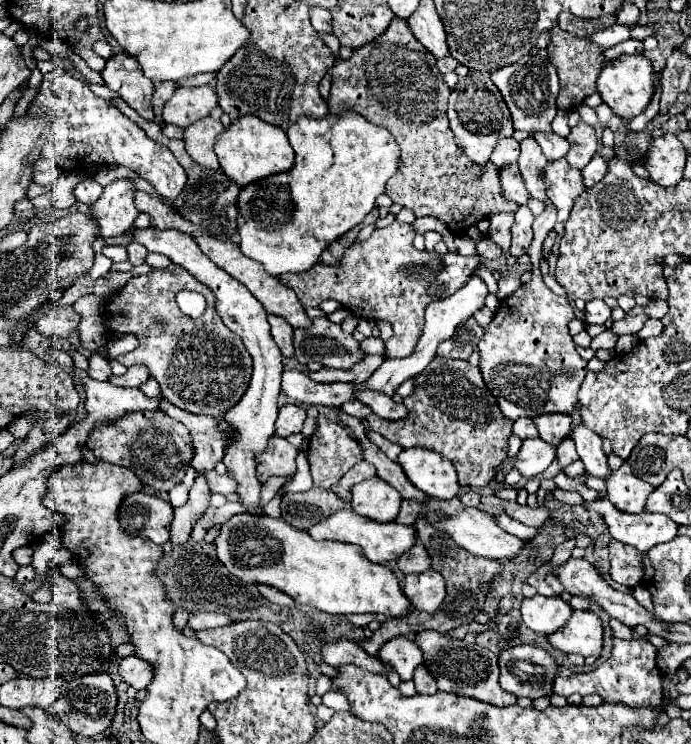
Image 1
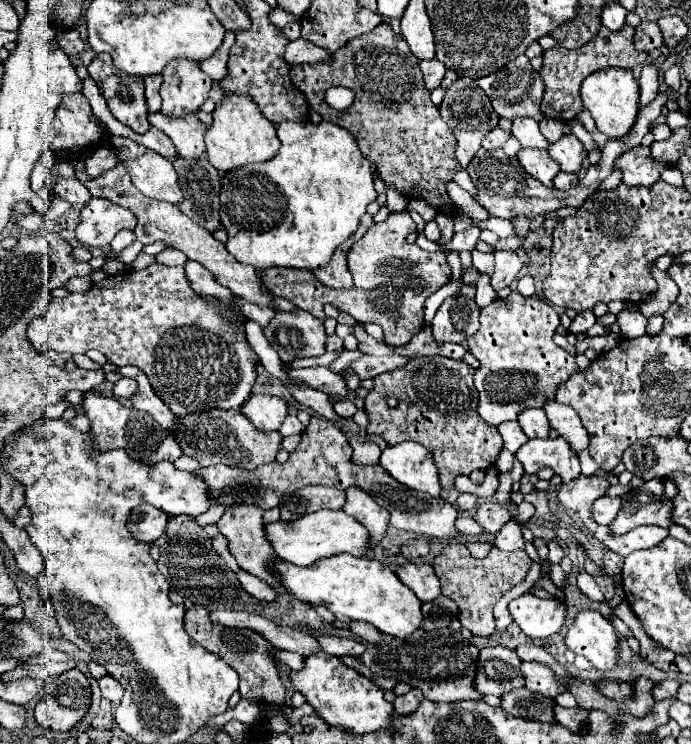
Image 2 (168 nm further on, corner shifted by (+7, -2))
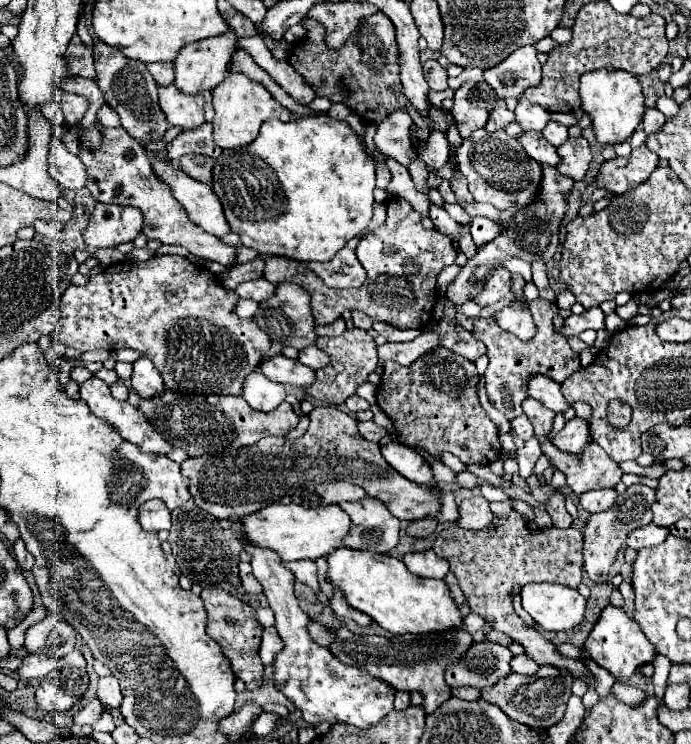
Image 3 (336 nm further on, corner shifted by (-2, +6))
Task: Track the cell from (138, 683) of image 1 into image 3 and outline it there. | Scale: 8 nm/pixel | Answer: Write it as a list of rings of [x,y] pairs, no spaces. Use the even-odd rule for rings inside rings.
[[[111,674],[111,676],[105,676],[105,678],[99,678],[99,688],[97,688],[97,698],[109,706],[109,708],[119,708],[121,702],[123,702],[123,694],[121,694],[121,688],[119,688],[119,682],[117,678]]]

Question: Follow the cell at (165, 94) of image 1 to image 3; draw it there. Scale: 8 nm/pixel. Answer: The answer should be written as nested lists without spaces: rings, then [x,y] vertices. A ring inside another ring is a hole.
[[[169,62],[147,64],[147,70],[153,74],[157,86],[169,86],[173,82],[173,64],[169,64]]]

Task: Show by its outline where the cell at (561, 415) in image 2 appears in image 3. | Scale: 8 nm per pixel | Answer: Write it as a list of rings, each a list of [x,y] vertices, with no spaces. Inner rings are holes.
[[[533,376],[533,380],[529,382],[529,396],[545,404],[555,414],[565,414],[571,408],[571,404],[561,396],[559,384],[555,380],[549,380],[547,376]]]

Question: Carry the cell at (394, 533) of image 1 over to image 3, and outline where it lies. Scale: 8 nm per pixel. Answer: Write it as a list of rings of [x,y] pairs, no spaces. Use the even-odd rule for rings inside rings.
[[[271,504],[263,508],[261,512],[249,514],[243,518],[247,540],[275,550],[283,562],[291,560],[317,560],[321,556],[327,556],[335,548],[343,546],[345,536],[351,530],[351,518],[339,504],[325,504],[319,508],[303,508],[297,504]]]

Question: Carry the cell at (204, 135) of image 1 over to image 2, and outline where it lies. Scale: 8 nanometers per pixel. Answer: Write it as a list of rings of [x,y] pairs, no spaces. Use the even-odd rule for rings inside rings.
[[[162,112],[148,114],[150,126],[162,130],[178,148],[180,156],[184,158],[200,158],[204,154],[204,134],[206,134],[206,124],[200,122],[200,118],[190,112],[186,116],[166,116]]]

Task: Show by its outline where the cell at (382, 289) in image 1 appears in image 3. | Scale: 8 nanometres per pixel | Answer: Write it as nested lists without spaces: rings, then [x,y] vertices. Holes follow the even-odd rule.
[[[395,196],[395,200],[391,200],[387,206],[385,224],[361,236],[357,258],[367,272],[367,280],[361,288],[353,290],[331,290],[303,262],[281,256],[265,260],[265,278],[271,284],[291,282],[307,290],[311,294],[311,306],[317,324],[333,322],[347,308],[365,312],[373,320],[387,322],[395,328],[423,328],[427,324],[425,314],[431,314],[437,302],[437,276],[445,266],[455,262],[457,252],[451,246],[449,236],[443,236],[437,230],[425,230],[421,226],[421,216],[413,210],[413,206],[401,196]]]

